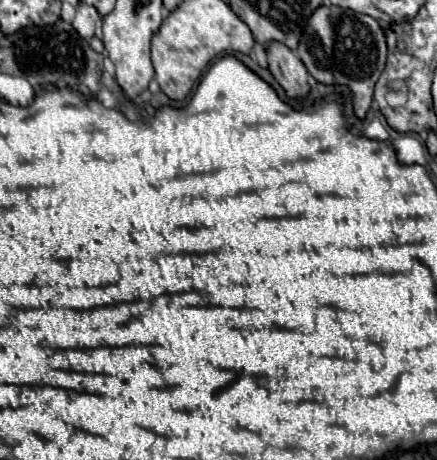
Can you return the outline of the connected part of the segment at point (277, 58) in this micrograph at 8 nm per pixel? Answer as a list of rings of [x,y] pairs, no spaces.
[[[270,42],[266,48],[268,68],[290,98],[304,98],[310,90],[308,70],[302,60],[284,44]]]

